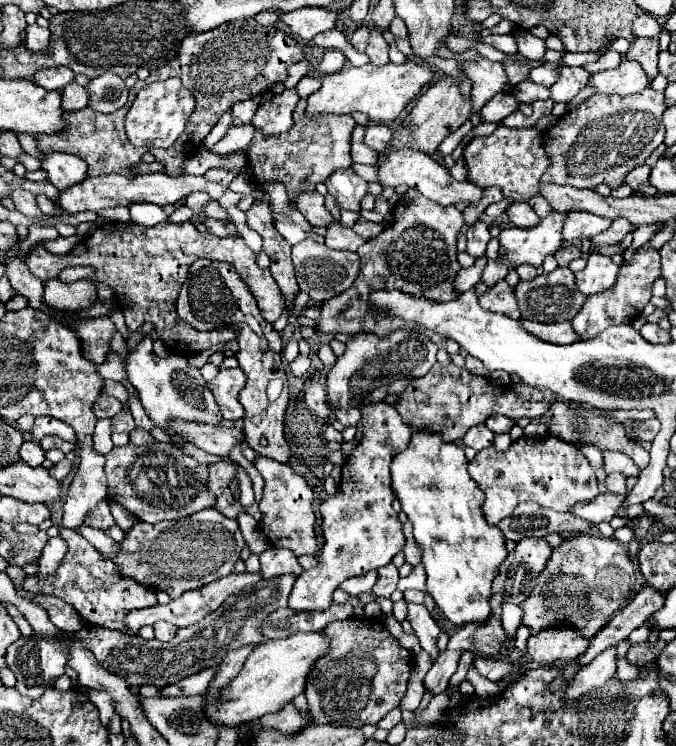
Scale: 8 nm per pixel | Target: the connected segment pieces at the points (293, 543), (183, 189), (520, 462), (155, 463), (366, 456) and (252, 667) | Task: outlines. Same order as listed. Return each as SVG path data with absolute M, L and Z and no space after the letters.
M256 457L254 467L262 473L264 477L264 497L260 501L260 511L262 511L262 531L268 537L270 545L274 547L286 547L294 551L298 557L300 555L316 555L318 553L318 543L314 535L314 493L308 487L306 479L296 475L290 465L272 461L268 457Z
M150 173L150 175L136 175L134 179L126 179L124 175L100 175L80 181L80 185L72 185L72 189L64 189L64 193L58 193L58 205L66 213L78 213L78 211L102 211L106 207L118 207L128 203L156 203L156 205L174 205L180 199L186 199L190 193L206 191L210 199L220 199L226 191L220 183L208 181L206 177L196 175L180 175L180 177L168 177L166 173Z
M520 437L506 451L488 447L476 453L468 463L470 477L484 491L484 517L490 525L496 525L504 517L510 517L514 507L522 501L534 501L554 511L570 511L580 501L592 501L598 495L598 483L588 459L570 443L556 437Z
M132 443L114 447L106 455L104 473L108 481L108 497L126 507L136 519L158 523L166 519L182 519L200 509L210 509L216 497L208 493L208 467L184 455L176 445L154 443L136 447Z
M372 403L360 409L364 439L352 449L342 465L340 489L336 495L320 503L324 545L318 555L318 565L304 571L292 589L290 609L324 611L332 603L334 589L348 577L364 575L372 569L388 565L402 551L406 539L402 523L392 509L394 491L390 487L390 461L396 453L408 447L412 429L402 423L398 411L388 403Z
M294 633L292 637L286 639L268 639L264 643L260 643L250 657L246 659L242 671L238 673L238 677L232 681L232 685L228 689L222 691L222 699L220 701L206 701L206 715L214 725L230 725L230 727L240 727L252 721L258 721L262 715L266 713L276 713L280 711L288 701L292 701L296 695L300 695L304 691L306 685L306 677L312 669L312 665L324 657L328 653L328 637L326 633Z

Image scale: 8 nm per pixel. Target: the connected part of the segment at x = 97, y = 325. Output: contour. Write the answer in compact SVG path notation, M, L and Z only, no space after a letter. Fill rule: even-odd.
M110 317L100 319L80 319L70 323L68 319L60 319L62 323L68 323L76 335L80 337L80 347L84 357L88 357L94 365L102 365L106 361L106 353L110 349L110 341L116 331Z

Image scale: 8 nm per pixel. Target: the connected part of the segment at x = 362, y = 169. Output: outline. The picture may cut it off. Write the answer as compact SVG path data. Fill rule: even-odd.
M352 165L352 169L364 179L364 181L374 181L374 183L380 183L378 181L378 173L376 173L376 167L372 167L372 165Z

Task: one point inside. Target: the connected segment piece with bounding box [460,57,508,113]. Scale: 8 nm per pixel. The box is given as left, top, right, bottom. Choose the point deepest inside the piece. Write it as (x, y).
(489, 78)

